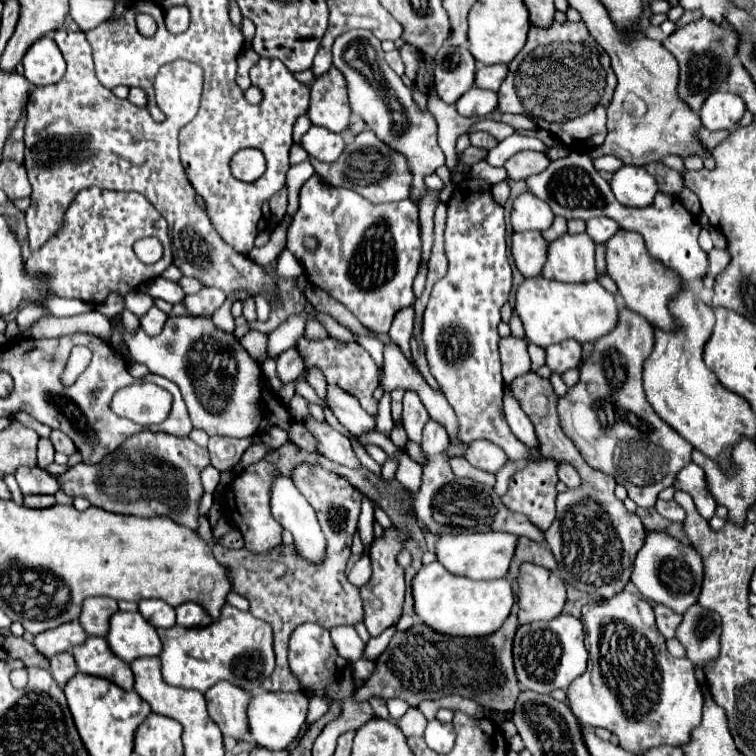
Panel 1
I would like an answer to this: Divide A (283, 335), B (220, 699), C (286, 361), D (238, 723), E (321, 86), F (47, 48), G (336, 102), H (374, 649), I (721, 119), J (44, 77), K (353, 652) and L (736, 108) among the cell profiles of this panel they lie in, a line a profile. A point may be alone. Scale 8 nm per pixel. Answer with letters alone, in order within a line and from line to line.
A
B D
C
E G
F J
H
I L
K

